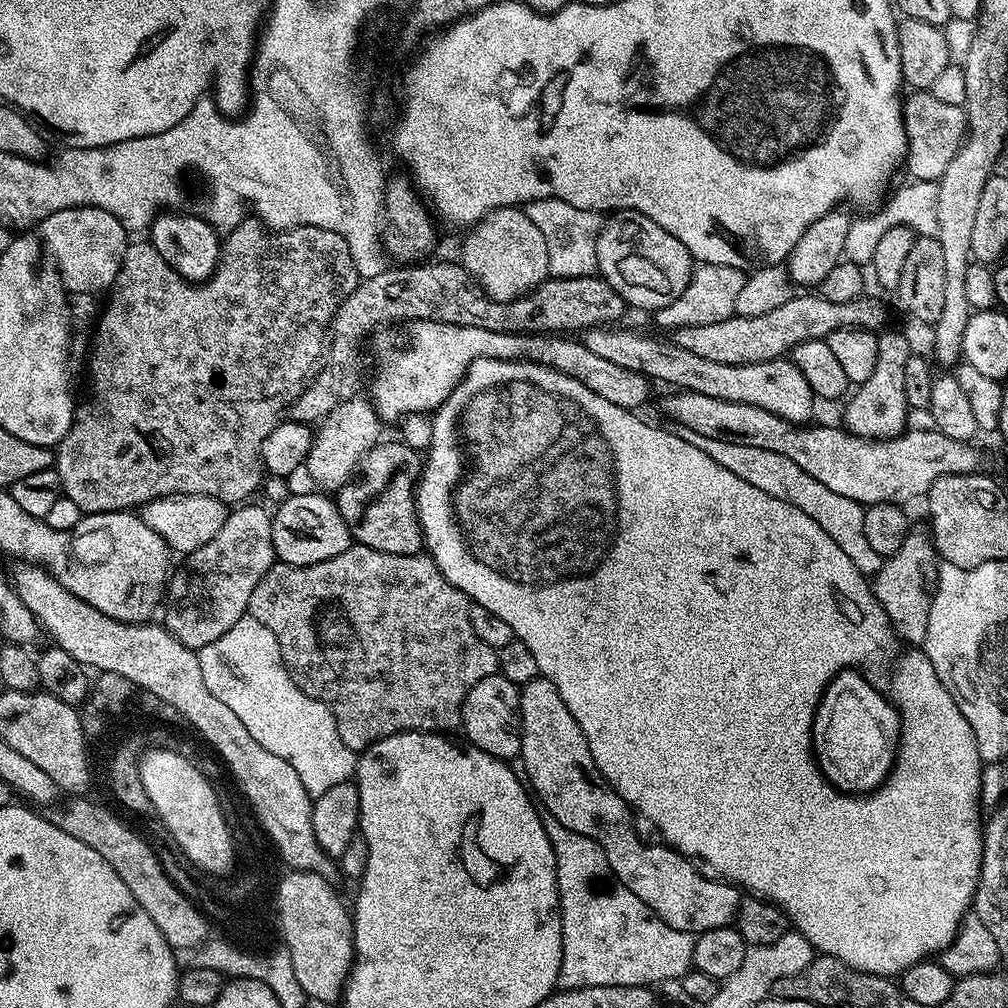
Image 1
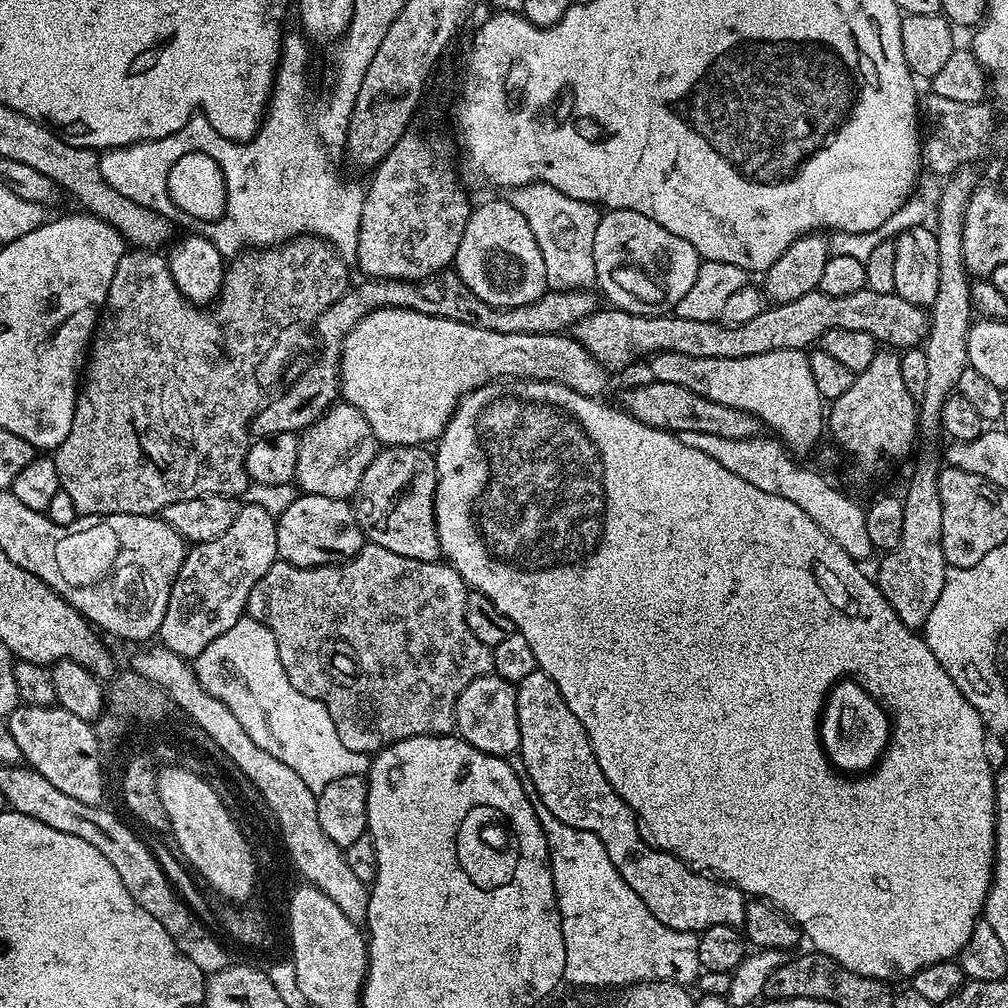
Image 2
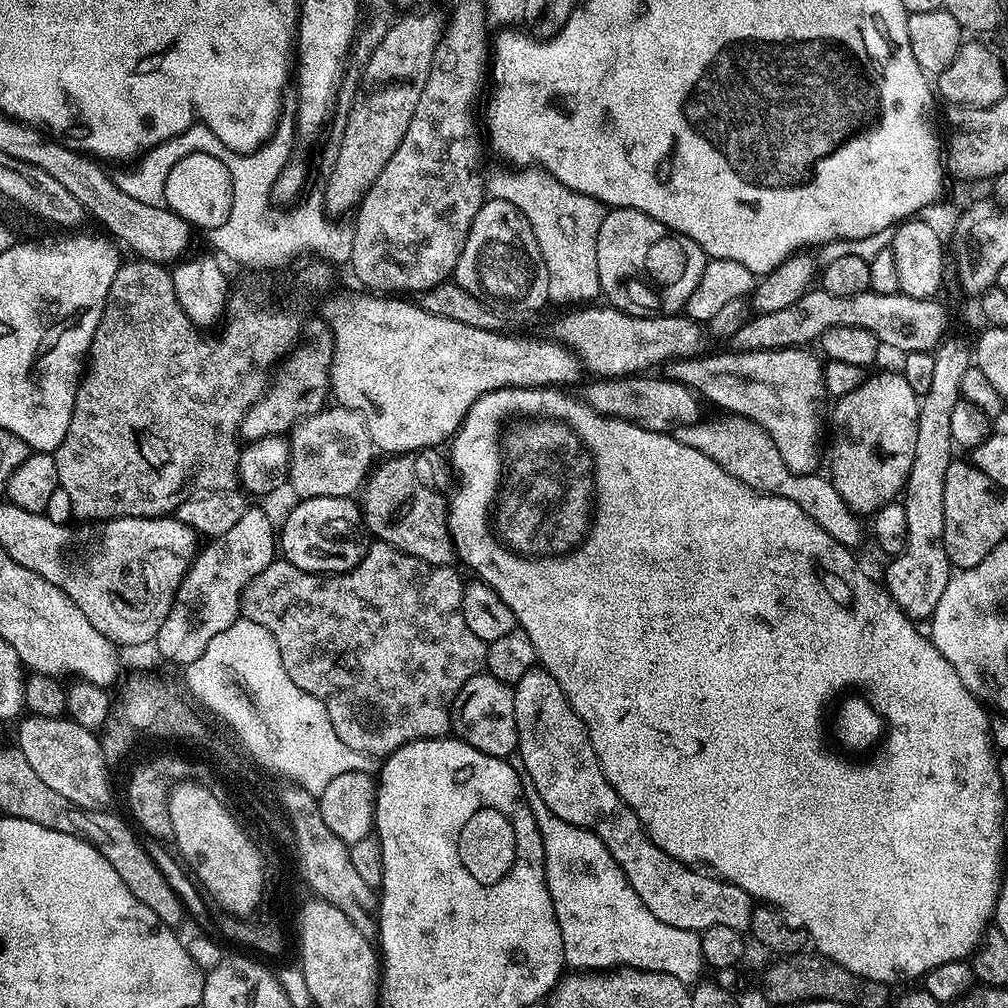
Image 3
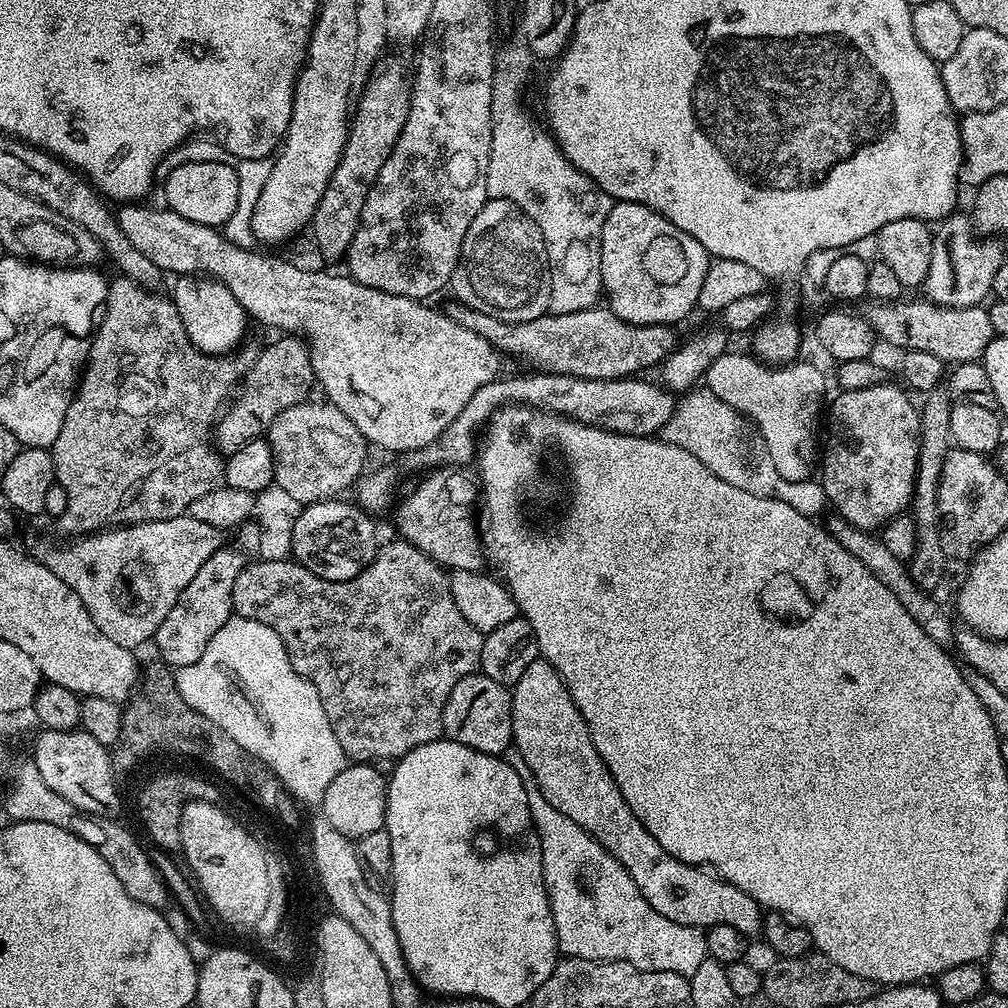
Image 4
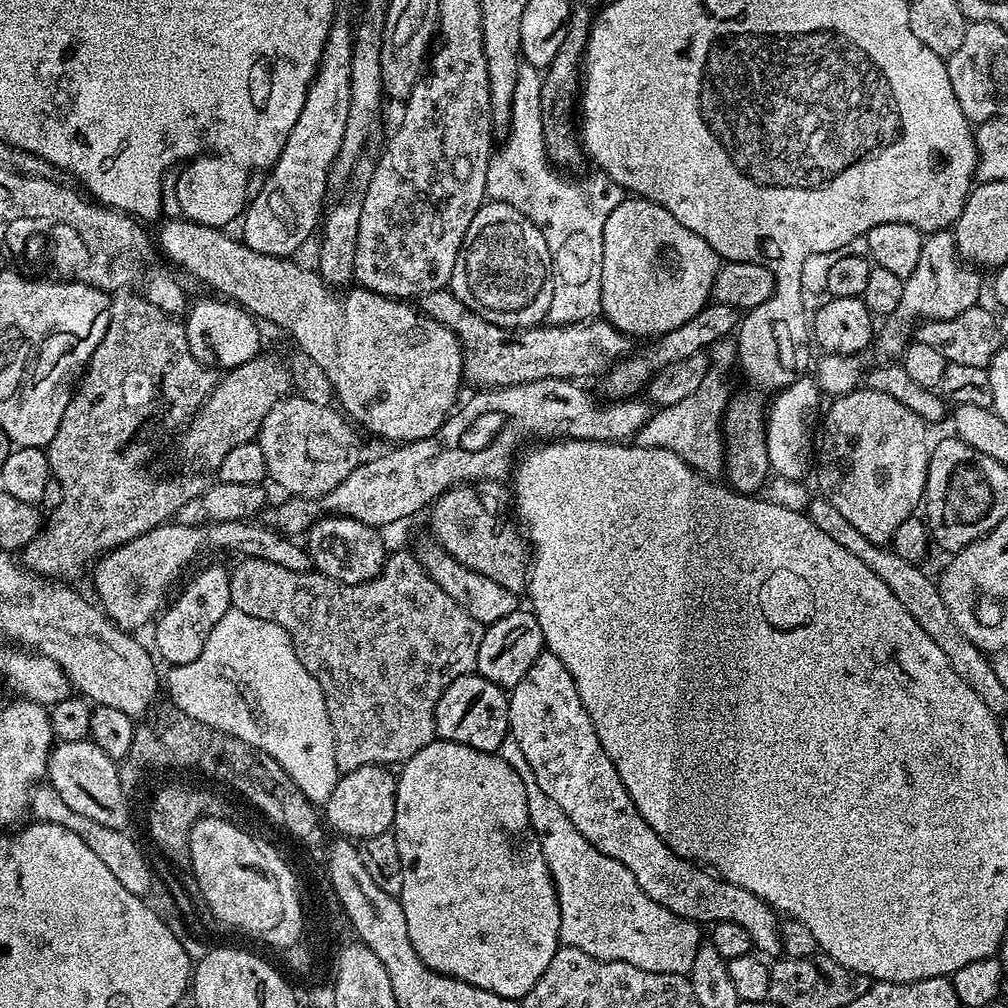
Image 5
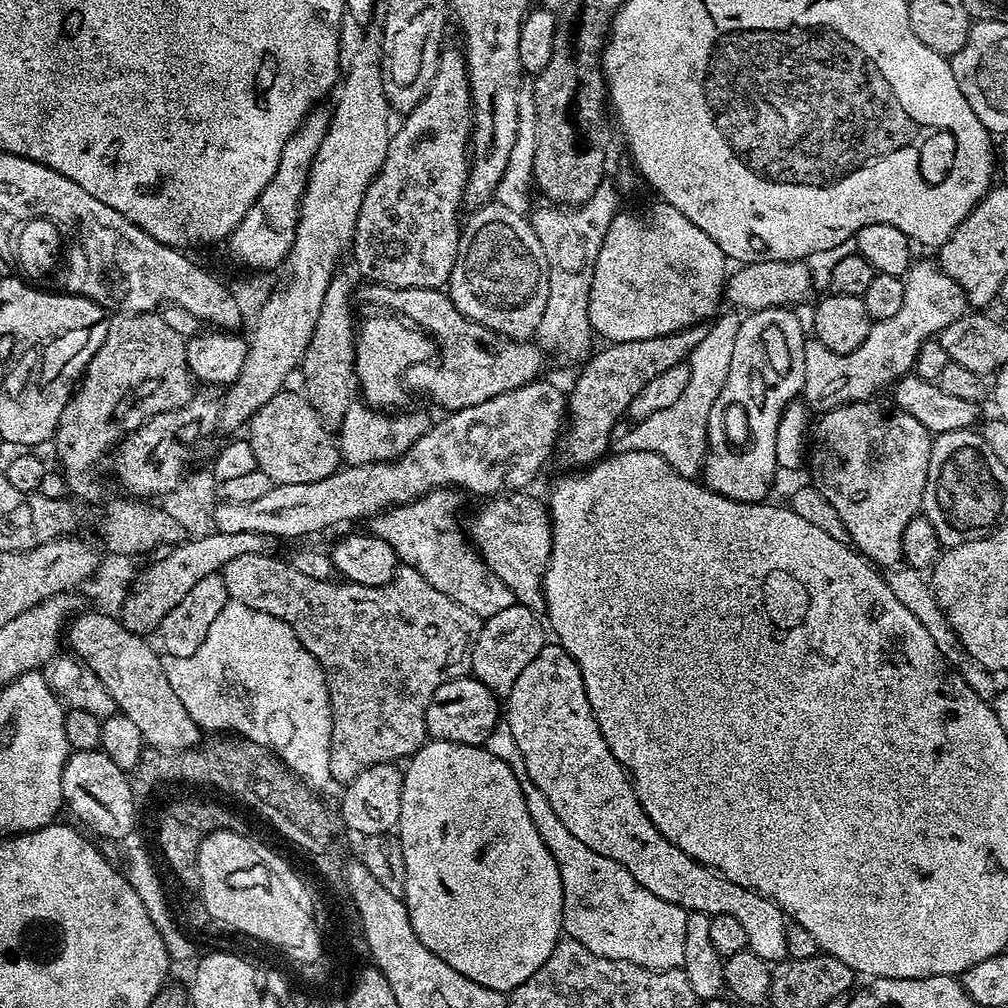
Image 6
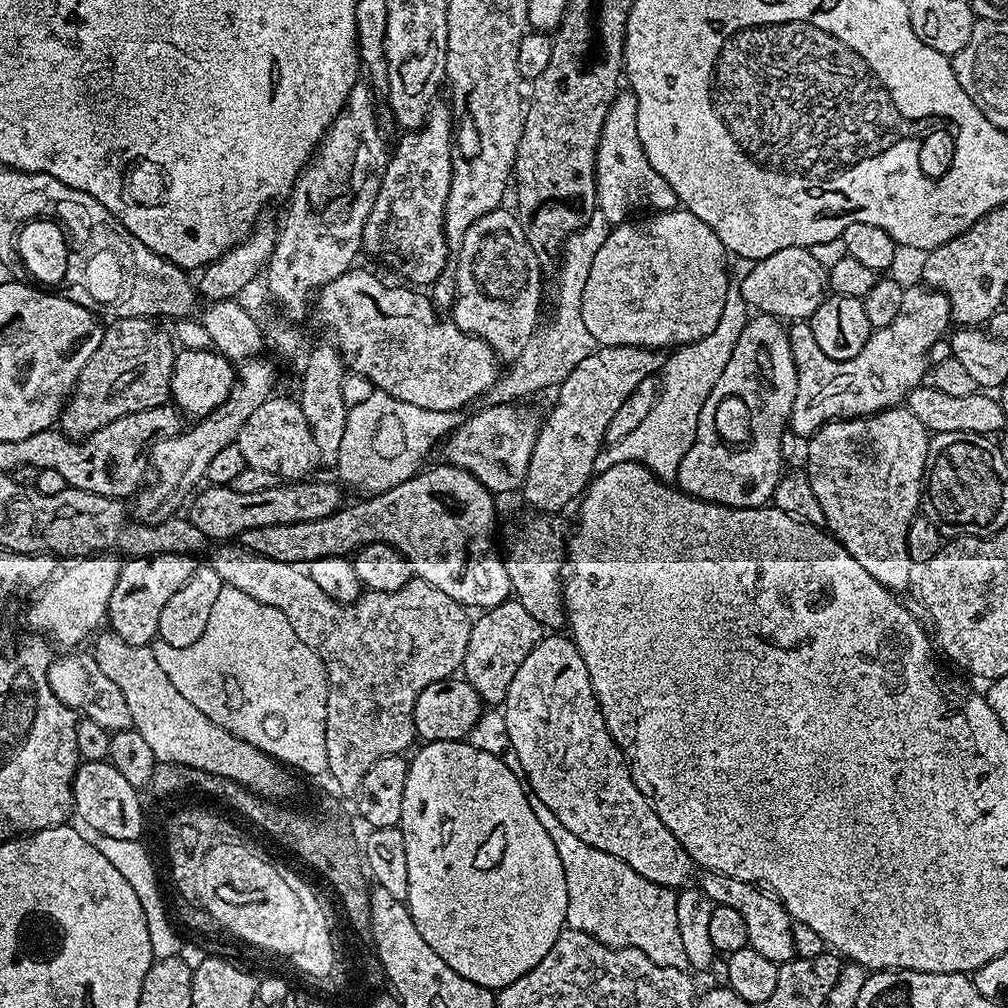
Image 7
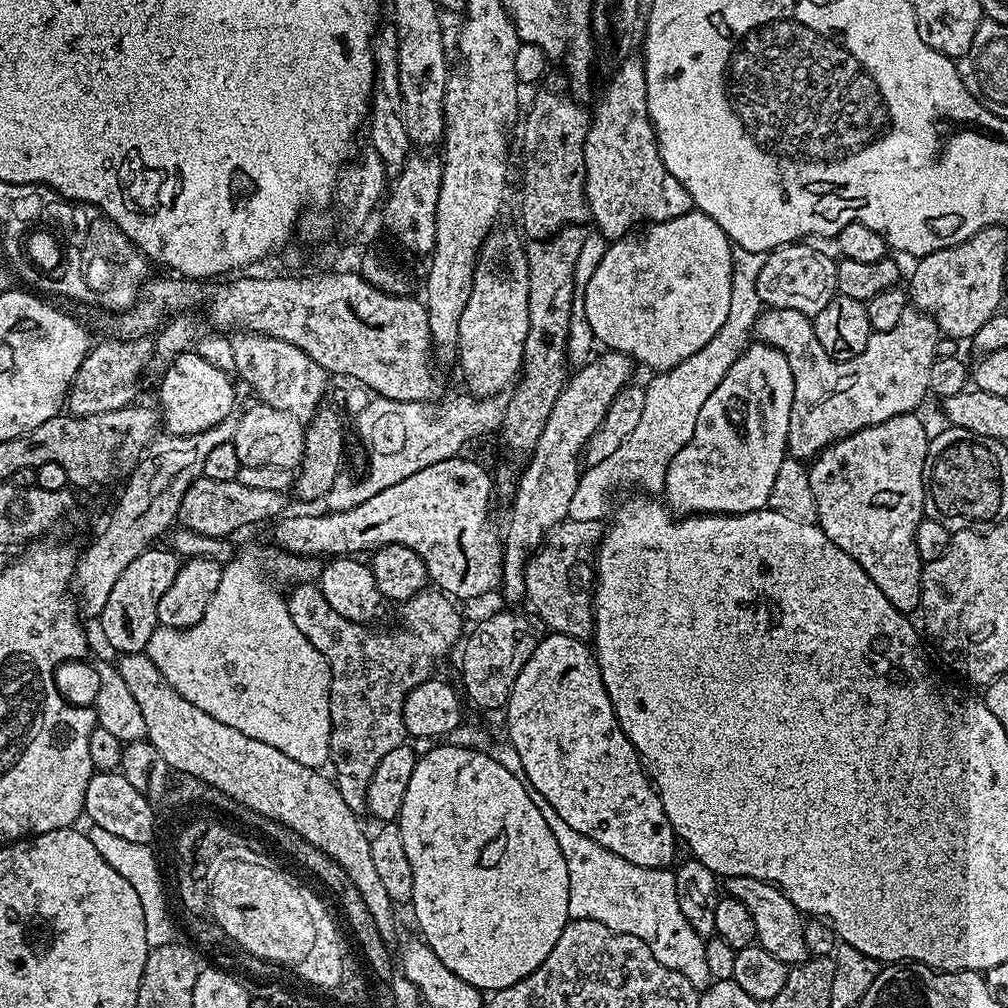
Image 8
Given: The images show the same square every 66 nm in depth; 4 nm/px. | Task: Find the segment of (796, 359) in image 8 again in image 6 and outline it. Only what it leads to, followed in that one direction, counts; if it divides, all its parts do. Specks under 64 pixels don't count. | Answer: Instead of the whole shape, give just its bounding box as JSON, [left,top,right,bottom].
[802,260,968,414]

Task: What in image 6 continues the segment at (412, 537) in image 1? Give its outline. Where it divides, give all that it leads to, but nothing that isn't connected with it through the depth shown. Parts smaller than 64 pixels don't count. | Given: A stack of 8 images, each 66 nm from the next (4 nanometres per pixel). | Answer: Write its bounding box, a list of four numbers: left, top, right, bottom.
[470,491,552,614]

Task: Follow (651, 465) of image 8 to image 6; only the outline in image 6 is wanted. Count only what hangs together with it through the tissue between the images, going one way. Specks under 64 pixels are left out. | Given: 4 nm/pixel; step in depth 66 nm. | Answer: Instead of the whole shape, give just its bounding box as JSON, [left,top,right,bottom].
[614,310,741,478]

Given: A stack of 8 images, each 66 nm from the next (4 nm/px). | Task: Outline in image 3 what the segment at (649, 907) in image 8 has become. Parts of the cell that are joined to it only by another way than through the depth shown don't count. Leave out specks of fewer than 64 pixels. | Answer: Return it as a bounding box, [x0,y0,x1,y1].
[520,775,706,985]

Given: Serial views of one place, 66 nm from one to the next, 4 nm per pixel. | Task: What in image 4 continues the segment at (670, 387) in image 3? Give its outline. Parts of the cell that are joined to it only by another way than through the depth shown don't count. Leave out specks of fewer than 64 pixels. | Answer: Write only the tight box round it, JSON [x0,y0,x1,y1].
[407,371,678,470]

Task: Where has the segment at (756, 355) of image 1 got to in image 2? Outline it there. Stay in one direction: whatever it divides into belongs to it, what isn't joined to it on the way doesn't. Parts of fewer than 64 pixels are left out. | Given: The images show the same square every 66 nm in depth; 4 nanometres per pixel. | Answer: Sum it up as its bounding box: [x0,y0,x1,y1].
[570,290,929,370]

